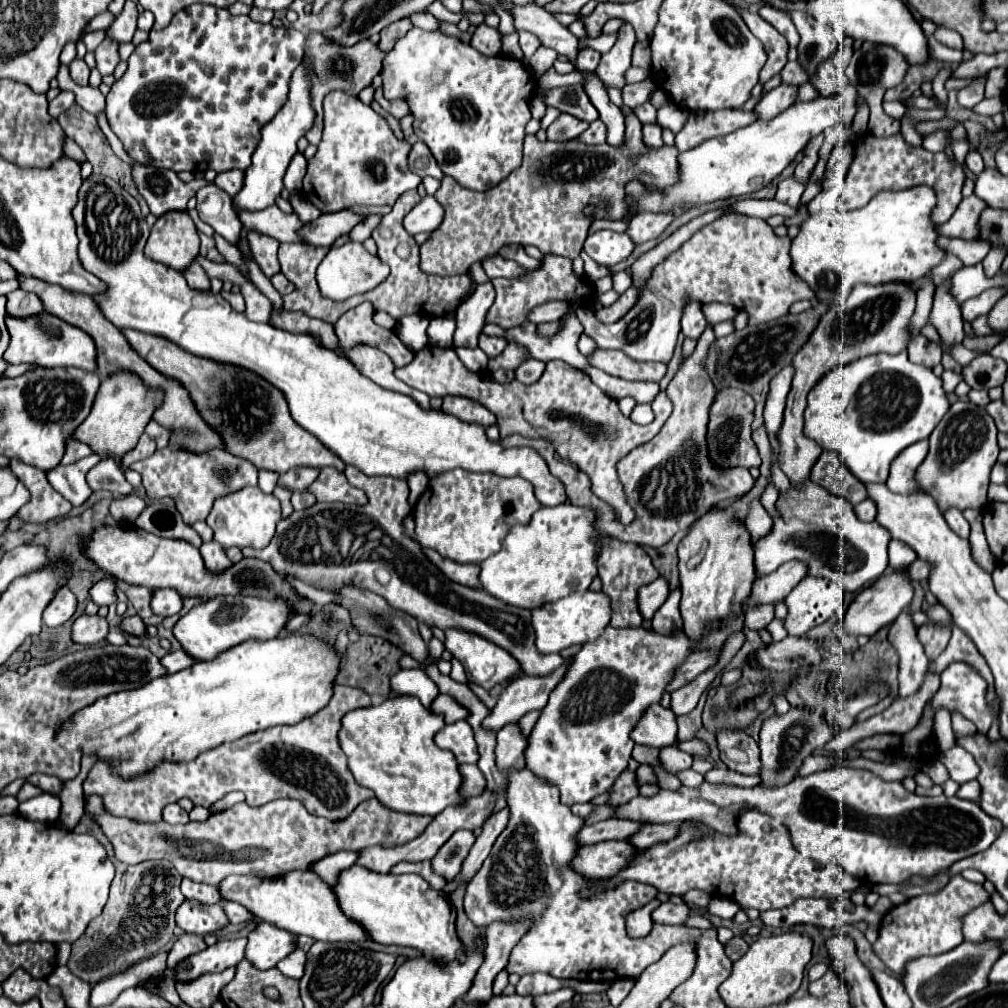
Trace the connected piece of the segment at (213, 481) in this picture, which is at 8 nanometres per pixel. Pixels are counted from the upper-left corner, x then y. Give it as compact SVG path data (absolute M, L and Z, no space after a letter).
M169 448L157 450L153 456L133 464L131 470L137 470L143 476L143 486L149 498L165 498L165 496L173 498L185 524L195 524L199 520L205 520L215 498L229 492L237 492L245 486L257 486L257 472L259 472L253 464L249 464L249 460L233 456L225 450L191 454L191 452L171 452Z

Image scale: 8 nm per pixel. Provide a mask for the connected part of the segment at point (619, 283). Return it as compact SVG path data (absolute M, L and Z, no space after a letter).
M617 272L617 274L613 274L612 278L613 289L619 294L623 294L631 286L631 278L627 272Z

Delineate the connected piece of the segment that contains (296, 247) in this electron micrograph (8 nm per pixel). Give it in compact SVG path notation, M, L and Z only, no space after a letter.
M281 244L279 246L279 264L281 264L281 272L295 284L295 290L287 296L283 296L283 306L289 310L301 310L313 318L325 320L329 324L335 324L341 314L343 314L343 302L333 302L325 296L321 296L316 282L317 266L321 264L321 260L325 258L325 254L329 252L329 248L313 248L307 244Z

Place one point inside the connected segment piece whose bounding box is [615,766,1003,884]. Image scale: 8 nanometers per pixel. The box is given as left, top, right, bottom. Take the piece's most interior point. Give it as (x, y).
(878, 831)

